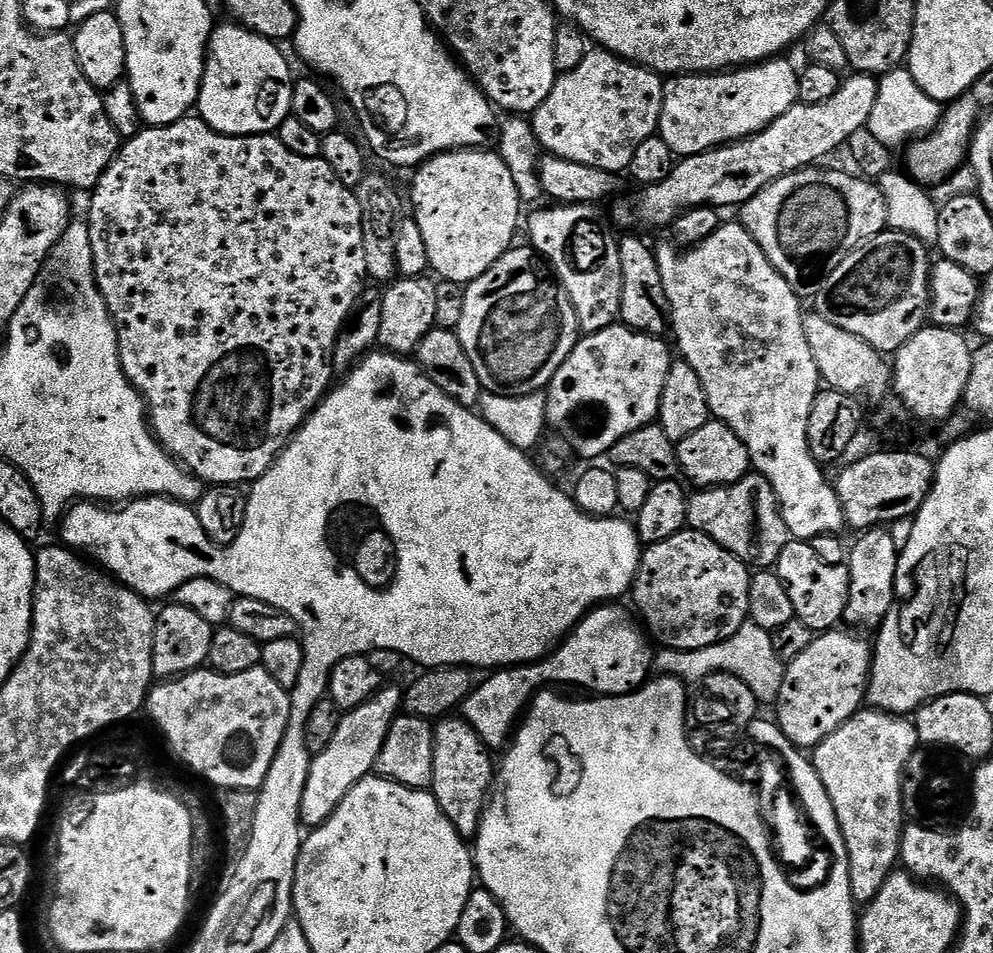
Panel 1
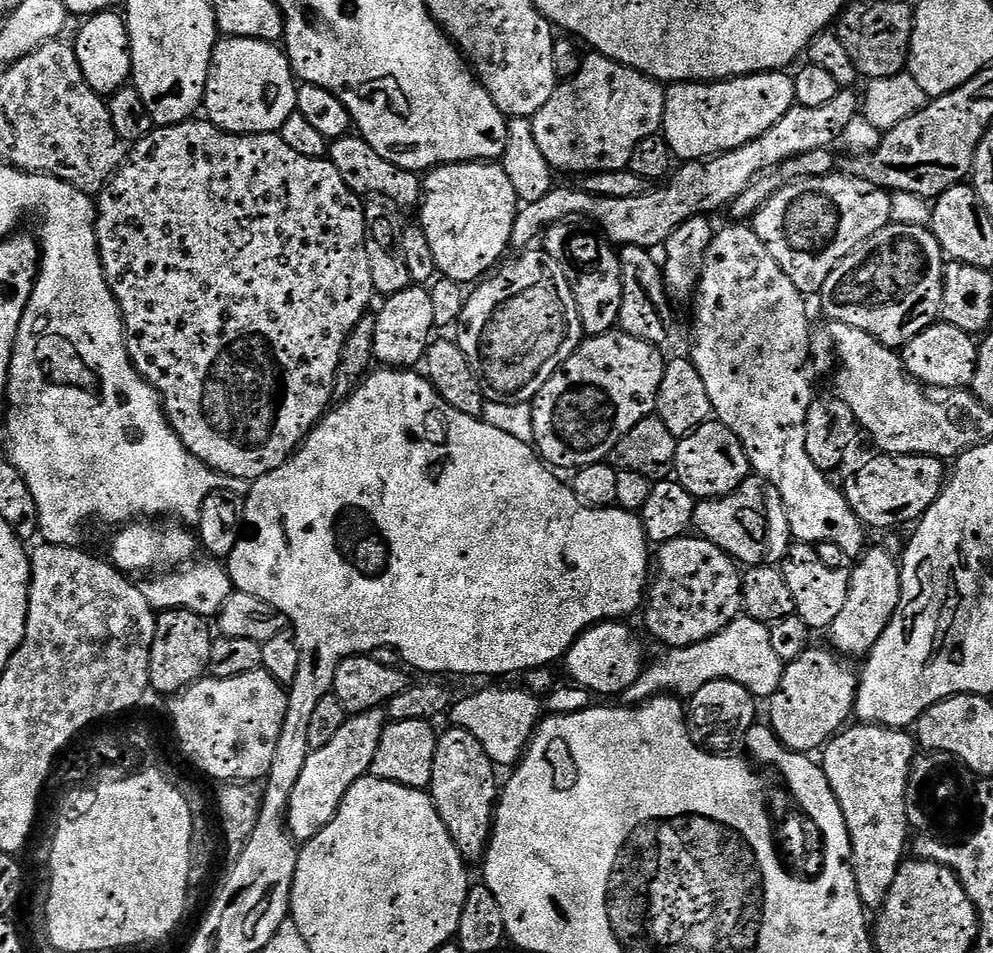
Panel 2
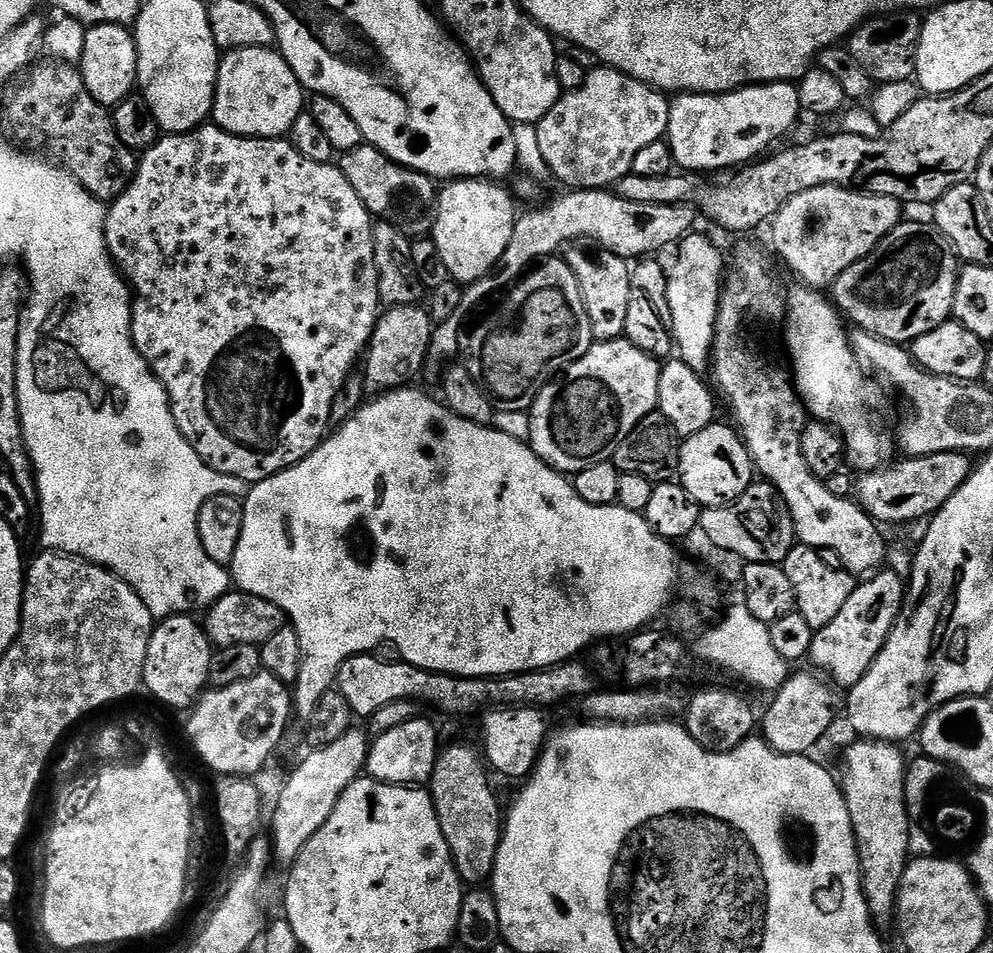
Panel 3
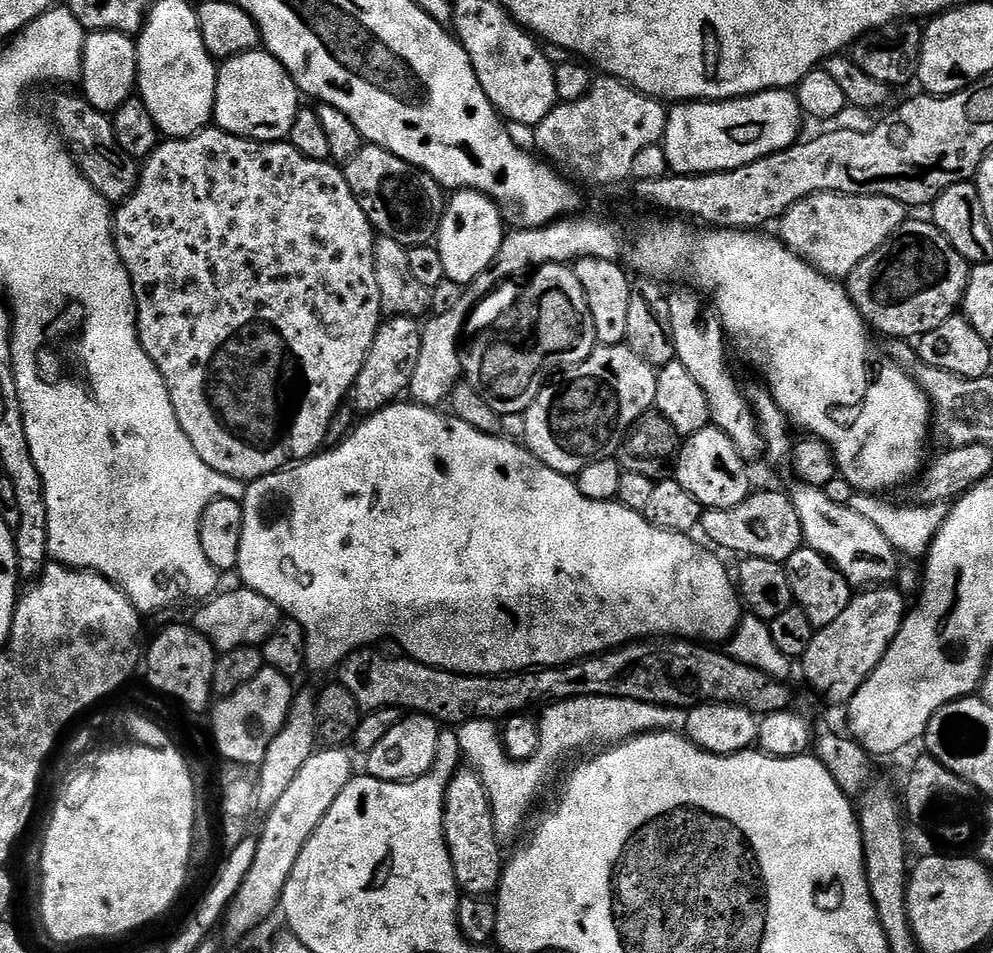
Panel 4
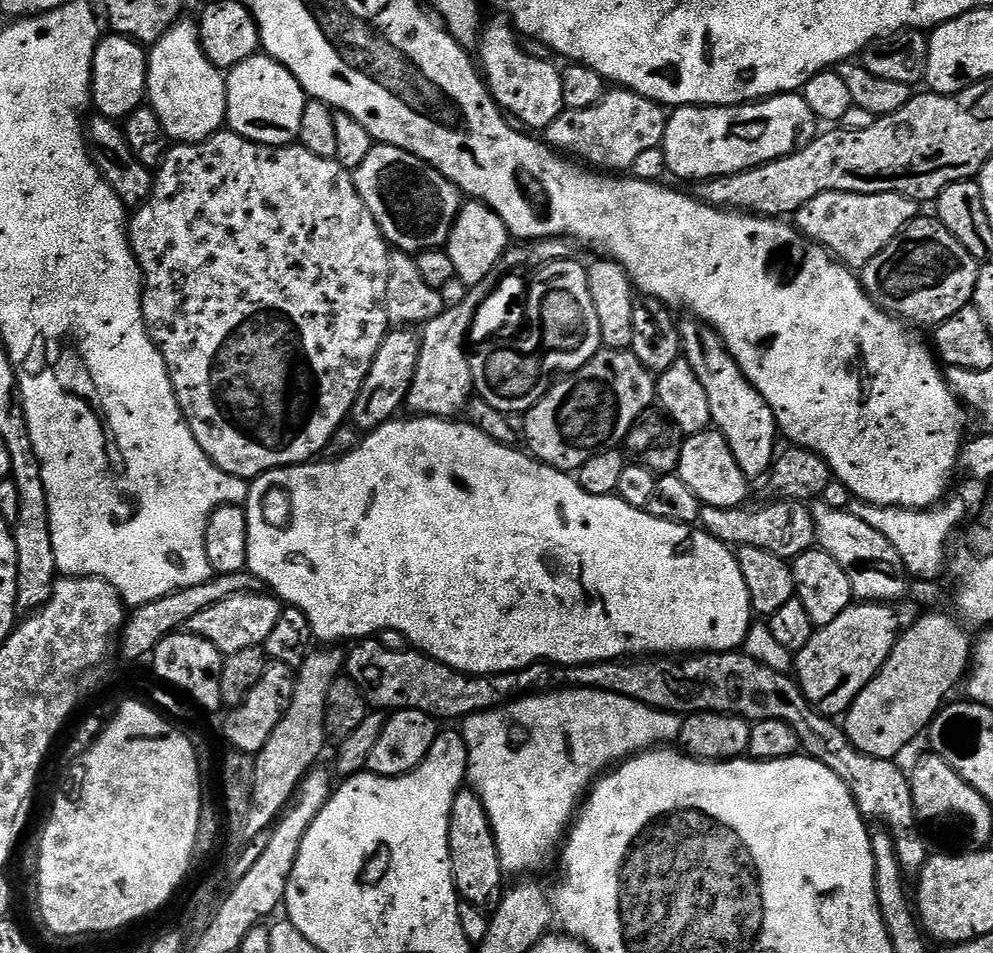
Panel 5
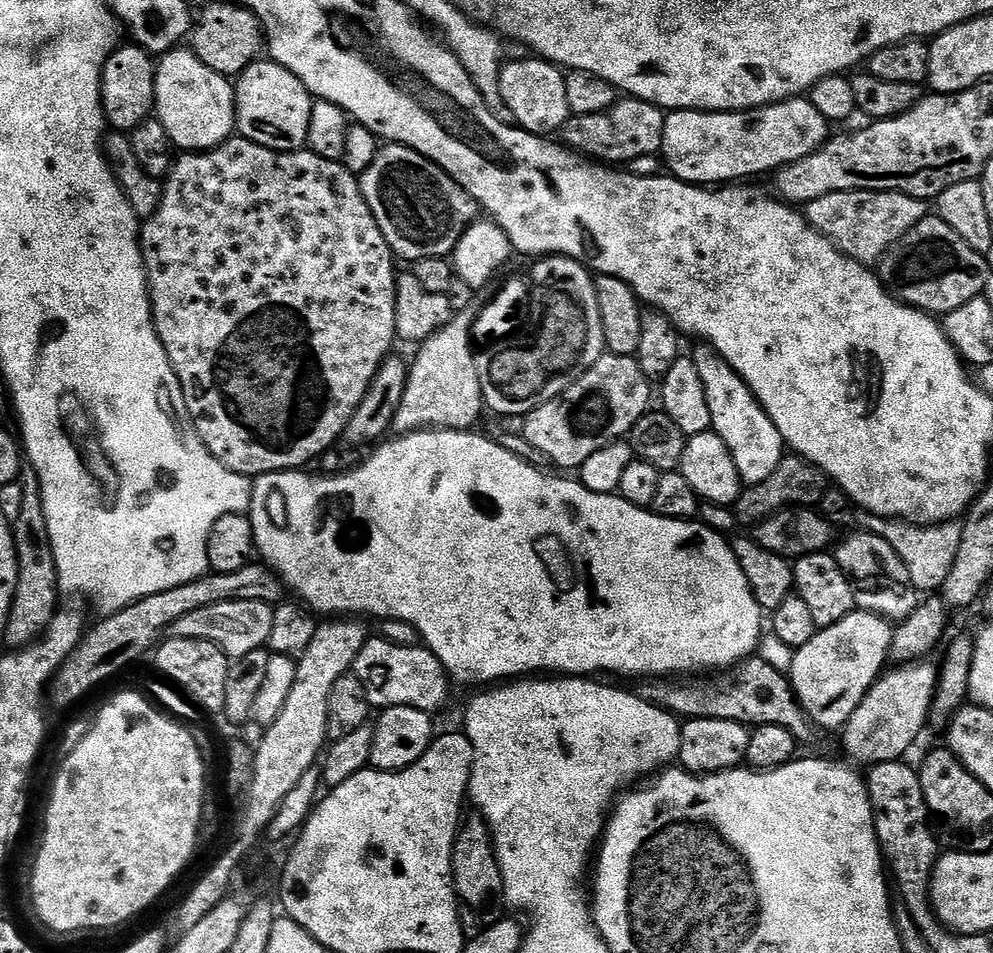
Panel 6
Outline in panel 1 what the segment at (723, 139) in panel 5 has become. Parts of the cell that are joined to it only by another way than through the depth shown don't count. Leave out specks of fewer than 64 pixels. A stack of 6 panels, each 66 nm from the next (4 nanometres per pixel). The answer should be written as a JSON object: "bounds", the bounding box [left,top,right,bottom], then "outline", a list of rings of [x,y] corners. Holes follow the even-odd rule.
{"bounds":[658,58,800,158],"outline":[[[773,58],[762,64],[753,64],[735,70],[725,70],[711,74],[681,74],[673,76],[664,85],[662,118],[658,129],[659,136],[677,157],[683,158],[702,154],[711,148],[720,148],[731,144],[733,140],[744,140],[762,131],[770,122],[782,118],[800,99],[798,94],[797,65],[792,65],[788,58]]]}

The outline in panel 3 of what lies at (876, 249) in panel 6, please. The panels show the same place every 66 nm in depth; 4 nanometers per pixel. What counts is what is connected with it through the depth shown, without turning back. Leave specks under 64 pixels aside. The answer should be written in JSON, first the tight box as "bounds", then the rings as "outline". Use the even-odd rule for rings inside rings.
{"bounds":[772,184,902,290],"outline":[[[833,184],[814,186],[814,190],[802,190],[802,194],[794,194],[790,202],[786,202],[778,214],[772,217],[772,244],[778,255],[784,259],[784,264],[797,276],[799,283],[806,288],[817,290],[831,289],[832,283],[854,262],[866,258],[902,222],[900,216],[901,201],[889,196],[879,196],[873,192],[862,192],[855,188],[839,188]]]}

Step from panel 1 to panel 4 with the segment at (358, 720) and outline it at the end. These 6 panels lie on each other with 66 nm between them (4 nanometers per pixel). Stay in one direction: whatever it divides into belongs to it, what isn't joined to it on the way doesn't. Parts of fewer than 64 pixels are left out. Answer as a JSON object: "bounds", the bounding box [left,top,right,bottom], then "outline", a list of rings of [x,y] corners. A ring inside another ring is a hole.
{"bounds":[226,746,354,936],"outline":[[[340,746],[315,751],[274,804],[274,808],[263,817],[264,829],[258,833],[253,865],[227,907],[226,922],[228,920],[230,935],[244,936],[254,931],[272,911],[280,908],[280,895],[290,878],[290,870],[294,870],[294,862],[298,862],[298,854],[302,854],[306,842],[314,830],[318,830],[322,818],[326,818],[330,806],[354,778],[352,758],[346,751]]]}

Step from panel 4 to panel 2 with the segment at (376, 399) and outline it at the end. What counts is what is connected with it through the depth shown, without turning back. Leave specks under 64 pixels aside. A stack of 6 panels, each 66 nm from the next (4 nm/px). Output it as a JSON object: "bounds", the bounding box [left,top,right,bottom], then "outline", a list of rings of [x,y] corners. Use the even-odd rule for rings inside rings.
{"bounds":[372,286,436,369],"outline":[[[413,286],[387,297],[383,303],[380,312],[375,313],[376,325],[374,326],[372,359],[390,368],[415,369],[427,354],[428,345],[434,339],[434,329],[436,328],[434,309],[430,306],[428,288]]]}

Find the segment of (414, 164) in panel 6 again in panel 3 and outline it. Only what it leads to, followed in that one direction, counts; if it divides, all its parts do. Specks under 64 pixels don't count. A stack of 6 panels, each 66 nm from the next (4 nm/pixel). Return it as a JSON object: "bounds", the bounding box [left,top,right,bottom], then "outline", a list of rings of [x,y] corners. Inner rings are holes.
{"bounds":[338,142,438,238],"outline":[[[367,142],[343,153],[339,157],[338,167],[373,217],[394,225],[410,238],[424,238],[431,233],[438,195],[438,184],[433,177],[394,163],[390,157]]]}

